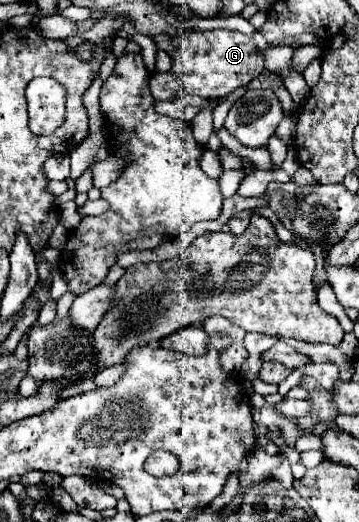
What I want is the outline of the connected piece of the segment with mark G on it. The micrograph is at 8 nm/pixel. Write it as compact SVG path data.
M225 29L194 31L185 43L177 45L173 69L181 75L185 93L219 99L259 77L263 73L263 57L249 35Z

